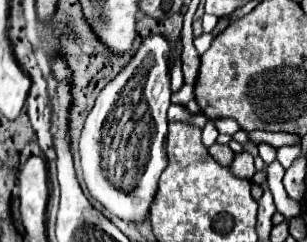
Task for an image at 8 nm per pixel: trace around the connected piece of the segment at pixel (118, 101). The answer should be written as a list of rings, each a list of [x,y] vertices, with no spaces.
[[[162,34],[144,38],[132,60],[96,98],[82,134],[80,164],[88,192],[124,222],[142,224],[150,214],[158,178],[166,168],[166,134],[170,106],[170,42]]]

